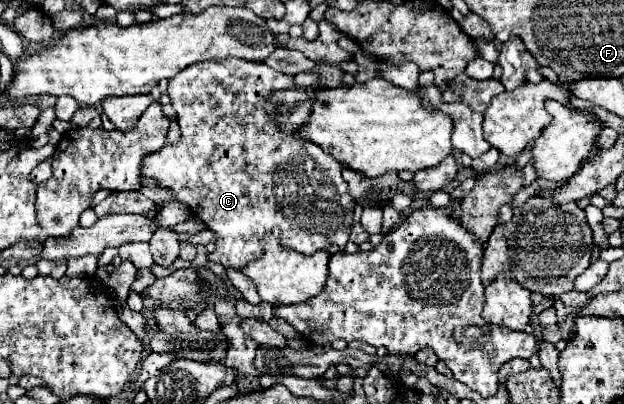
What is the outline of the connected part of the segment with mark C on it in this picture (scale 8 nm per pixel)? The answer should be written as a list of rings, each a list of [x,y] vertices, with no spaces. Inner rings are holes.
[[[227,58],[227,60],[207,60],[207,62],[199,62],[199,64],[191,64],[191,68],[185,68],[183,72],[177,72],[171,80],[169,80],[169,88],[167,88],[167,94],[171,98],[171,104],[173,108],[177,108],[177,120],[179,120],[179,126],[181,126],[181,140],[177,144],[165,144],[159,152],[155,154],[149,154],[145,156],[143,160],[143,166],[141,166],[141,172],[149,178],[155,178],[159,182],[159,186],[167,186],[175,192],[175,198],[183,204],[187,204],[205,224],[207,228],[211,228],[215,234],[217,234],[217,250],[211,252],[207,258],[211,262],[219,262],[223,266],[231,266],[235,270],[243,268],[247,262],[251,262],[251,257],[255,257],[254,260],[259,258],[262,253],[261,238],[269,232],[273,232],[275,228],[281,232],[279,236],[279,242],[287,248],[293,248],[297,252],[303,252],[305,256],[309,254],[315,254],[319,250],[325,250],[329,254],[335,254],[335,252],[343,252],[347,240],[349,240],[349,232],[351,232],[351,226],[353,226],[353,208],[355,208],[355,202],[353,198],[349,196],[349,188],[347,184],[343,182],[341,178],[341,170],[343,166],[333,158],[329,156],[327,152],[323,152],[323,148],[319,148],[317,144],[311,144],[311,140],[303,140],[299,138],[299,132],[303,130],[303,126],[307,124],[309,116],[311,116],[311,104],[313,104],[313,98],[297,104],[297,106],[279,106],[277,108],[277,114],[269,114],[267,112],[267,104],[271,104],[271,92],[275,90],[283,90],[283,88],[291,88],[295,86],[293,82],[279,82],[279,72],[275,72],[273,68],[269,68],[267,64],[263,62],[247,62],[247,60],[239,60],[239,58]]]

